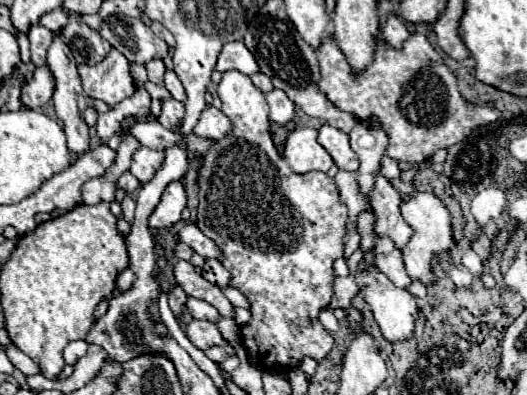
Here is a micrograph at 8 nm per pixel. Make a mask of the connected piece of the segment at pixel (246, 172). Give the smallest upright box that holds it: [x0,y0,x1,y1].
[195,71,347,373]

